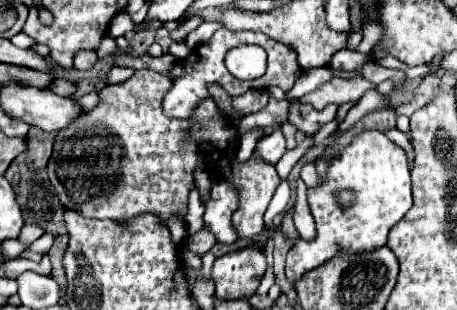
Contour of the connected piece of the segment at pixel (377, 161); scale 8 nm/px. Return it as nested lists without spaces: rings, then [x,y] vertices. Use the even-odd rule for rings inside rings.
[[[363,131],[331,159],[321,185],[307,191],[307,201],[317,233],[313,241],[299,239],[289,249],[285,275],[291,283],[313,267],[331,261],[337,253],[367,253],[387,245],[391,227],[399,223],[413,205],[407,155],[381,131]],[[341,191],[353,193],[349,207],[337,203],[337,193]]]

